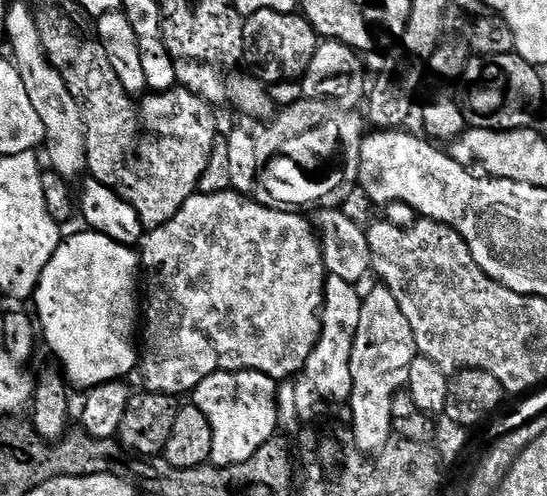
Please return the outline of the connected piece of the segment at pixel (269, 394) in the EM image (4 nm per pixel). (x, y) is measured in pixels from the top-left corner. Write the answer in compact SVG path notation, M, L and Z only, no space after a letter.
M220 371L211 377L207 377L191 392L192 406L199 408L207 419L211 421L213 429L212 466L239 465L243 461L255 457L258 449L276 436L273 434L279 431L279 420L277 417L278 386L278 380L267 377L258 371Z

